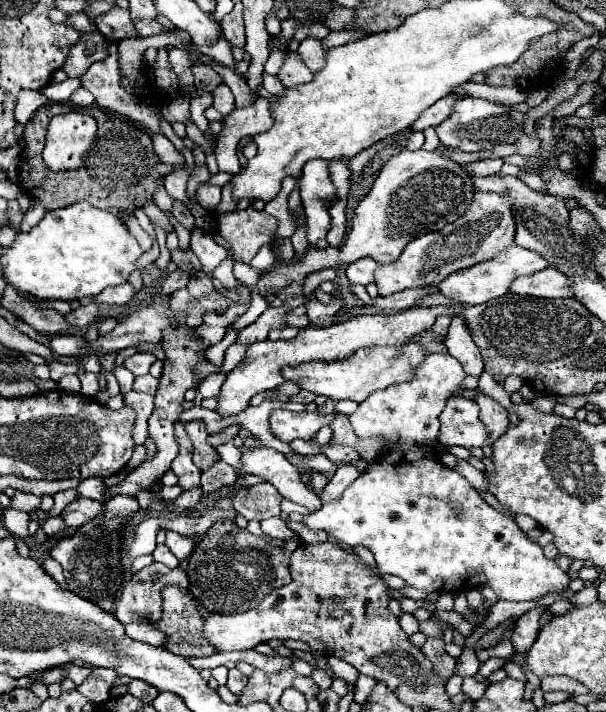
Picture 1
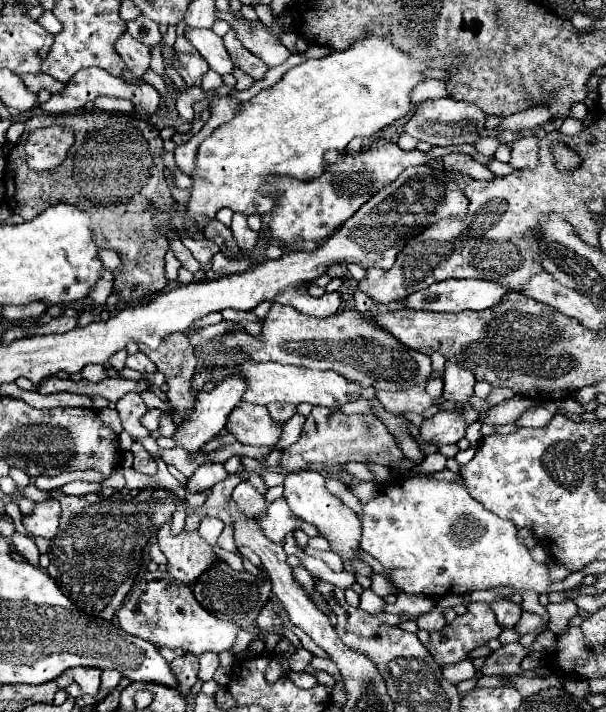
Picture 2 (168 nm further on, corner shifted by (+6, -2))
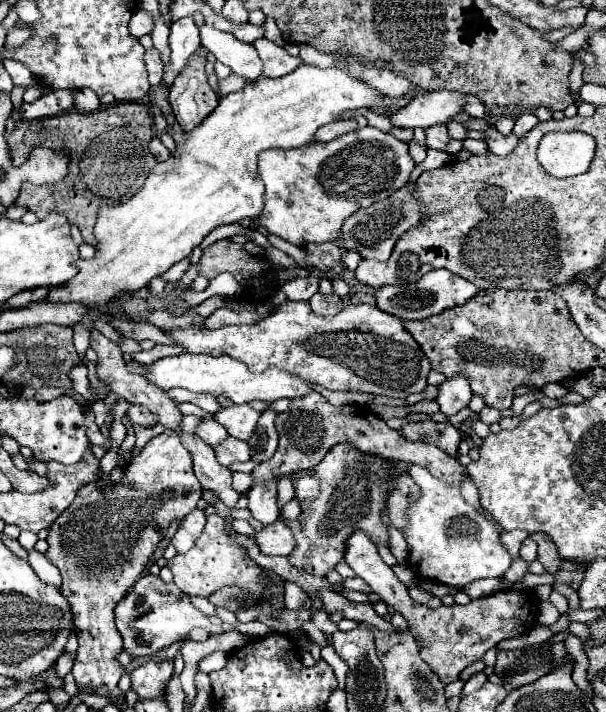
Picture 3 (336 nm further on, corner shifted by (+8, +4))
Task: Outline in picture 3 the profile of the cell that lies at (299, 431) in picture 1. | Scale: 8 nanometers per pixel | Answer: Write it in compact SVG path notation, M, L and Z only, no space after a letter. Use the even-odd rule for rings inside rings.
M249 403L245 405L231 405L221 409L219 413L215 413L215 419L227 429L227 433L235 439L241 441L249 441L257 421L259 421L259 411L253 409Z

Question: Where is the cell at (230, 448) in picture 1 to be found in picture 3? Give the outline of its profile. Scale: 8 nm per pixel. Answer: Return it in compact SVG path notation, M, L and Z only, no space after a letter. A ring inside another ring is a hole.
M257 483L253 489L247 493L249 497L249 511L253 517L263 523L271 525L275 523L279 511L277 511L277 483Z

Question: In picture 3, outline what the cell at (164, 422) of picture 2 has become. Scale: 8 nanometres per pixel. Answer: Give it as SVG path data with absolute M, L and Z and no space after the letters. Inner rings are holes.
M131 405L131 409L127 411L127 415L129 415L129 419L133 421L133 425L151 427L151 425L155 425L155 423L157 423L155 415L153 415L151 411L147 411L145 407L141 407L141 405Z

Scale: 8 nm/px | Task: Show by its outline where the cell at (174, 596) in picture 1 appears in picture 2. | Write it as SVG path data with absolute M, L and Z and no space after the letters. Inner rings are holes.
M187 653L185 657L177 657L171 663L171 669L177 677L177 691L181 695L189 693L189 689L197 683L197 671L199 671L199 659L193 653Z

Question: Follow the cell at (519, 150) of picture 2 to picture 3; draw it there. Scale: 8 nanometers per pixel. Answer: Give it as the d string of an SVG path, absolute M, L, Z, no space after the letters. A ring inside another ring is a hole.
M491 127L491 129L487 129L485 131L487 133L487 145L489 145L489 151L491 153L495 153L495 155L499 155L499 157L507 157L515 147L517 147L517 143L519 143L519 137L517 135L501 135L499 131L495 131L495 127Z

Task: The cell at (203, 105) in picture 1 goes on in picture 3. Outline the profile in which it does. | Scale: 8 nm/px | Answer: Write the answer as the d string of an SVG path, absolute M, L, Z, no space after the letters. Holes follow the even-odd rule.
M303 63L299 69L291 71L279 79L261 77L255 83L247 83L241 91L229 93L219 99L217 109L195 127L187 141L177 147L175 153L163 163L157 163L151 175L147 177L141 191L131 197L127 203L101 207L95 237L97 237L97 255L93 259L79 259L79 273L59 285L49 293L49 301L53 303L83 303L89 307L105 305L117 295L133 293L141 287L147 287L149 281L169 267L185 259L195 245L203 241L215 227L225 223L237 223L243 217L255 219L263 211L263 183L257 177L257 161L259 153L273 147L303 147L315 143L315 133L319 127L341 121L343 113L355 109L379 109L383 105L385 95L367 87L361 79L355 79L347 67L315 67Z

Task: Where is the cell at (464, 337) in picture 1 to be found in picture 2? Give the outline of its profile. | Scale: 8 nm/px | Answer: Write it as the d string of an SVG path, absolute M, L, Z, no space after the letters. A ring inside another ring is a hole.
M445 365L443 373L443 399L453 403L467 403L473 397L475 377L459 365Z

